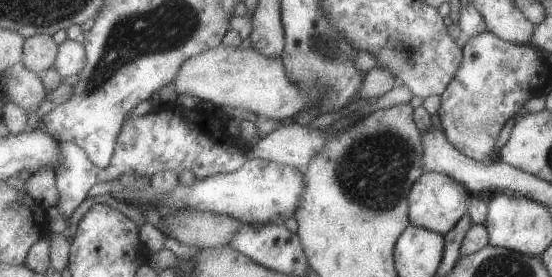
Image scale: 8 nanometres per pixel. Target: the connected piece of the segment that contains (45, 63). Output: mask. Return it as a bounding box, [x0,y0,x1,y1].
[24,34,61,75]

